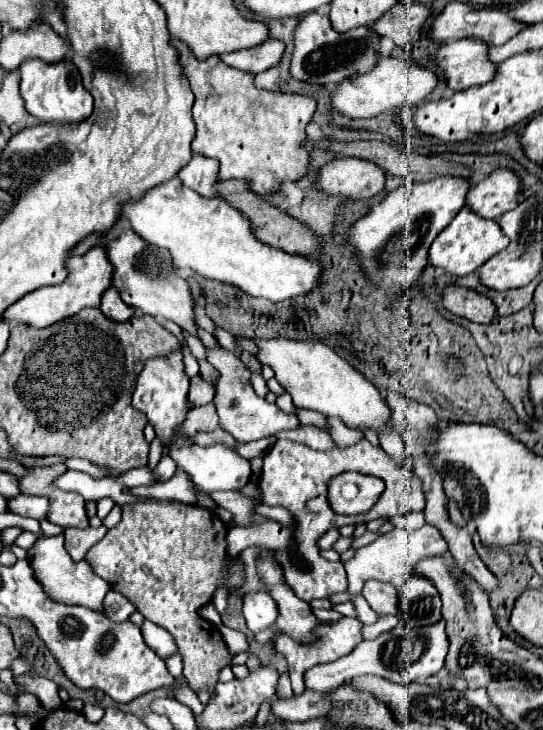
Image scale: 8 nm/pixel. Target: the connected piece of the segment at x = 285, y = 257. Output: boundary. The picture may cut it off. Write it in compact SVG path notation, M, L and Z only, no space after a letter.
M175 177L153 187L141 201L125 203L121 217L129 219L133 231L145 241L169 249L177 267L189 267L195 273L239 287L251 297L263 297L273 303L307 295L321 285L323 267L319 261L283 253L259 241L249 217L233 209L225 199L205 199L181 185Z

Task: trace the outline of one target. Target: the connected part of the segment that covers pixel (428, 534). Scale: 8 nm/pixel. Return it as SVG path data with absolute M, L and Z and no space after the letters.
M425 523L425 531L423 531L423 539L417 539L417 545L411 545L411 535L405 529L393 529L391 533L381 535L377 541L369 543L367 547L361 547L353 559L345 561L345 571L349 575L349 595L357 597L361 595L361 587L365 583L365 579L379 579L379 581L397 581L403 579L409 571L413 571L417 567L417 561L429 559L429 557L439 557L441 553L447 551L445 539L441 537L439 529L435 525Z

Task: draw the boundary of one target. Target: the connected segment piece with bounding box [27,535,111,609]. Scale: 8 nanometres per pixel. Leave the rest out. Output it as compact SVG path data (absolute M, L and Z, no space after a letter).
M63 535L37 539L33 549L27 551L27 557L35 569L35 577L41 581L45 591L55 601L61 601L67 605L85 605L91 609L103 609L103 597L111 589L111 585L105 579L97 577L97 573L93 573L93 569L89 569L89 563L85 563L85 561L75 563L69 557L69 553L65 551L65 537Z

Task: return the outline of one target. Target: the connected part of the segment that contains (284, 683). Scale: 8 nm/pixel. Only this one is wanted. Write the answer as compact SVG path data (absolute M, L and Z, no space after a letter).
M288 673L280 676L277 685L276 695L279 699L286 699L293 696L293 690Z

